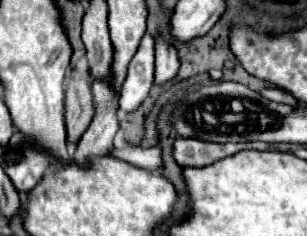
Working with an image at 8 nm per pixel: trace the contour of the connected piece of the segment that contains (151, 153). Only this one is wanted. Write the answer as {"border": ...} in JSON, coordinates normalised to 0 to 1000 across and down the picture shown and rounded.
{"border":[[[417,614],[404,631],[365,631],[365,665],[384,665],[397,682],[417,682],[430,699],[450,699],[463,716],[482,716],[482,725],[534,750],[534,682],[528,682],[528,631],[521,623],[456,631],[456,623]]]}

